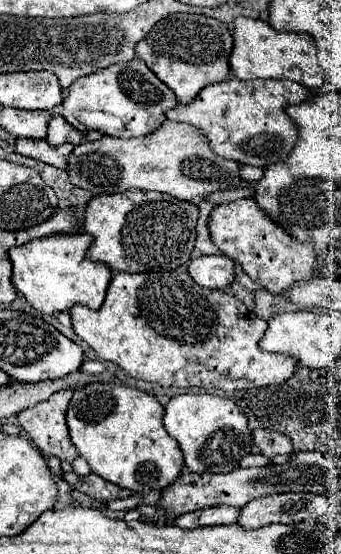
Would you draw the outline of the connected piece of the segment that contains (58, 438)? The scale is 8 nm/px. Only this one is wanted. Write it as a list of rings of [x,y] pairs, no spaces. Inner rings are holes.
[[[71,389],[57,391],[47,401],[23,409],[17,415],[19,425],[35,441],[45,457],[55,455],[61,461],[73,461],[79,455],[69,439],[69,431],[65,425],[65,411],[71,395]]]

